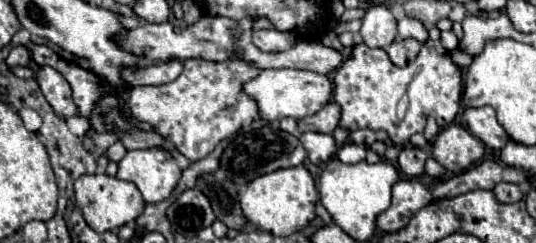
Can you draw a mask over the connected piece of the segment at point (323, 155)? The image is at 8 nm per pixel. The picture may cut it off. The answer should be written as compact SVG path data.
M304 132L300 136L300 142L304 144L308 158L316 166L324 166L334 154L336 154L336 142L330 134L320 134L320 132Z

